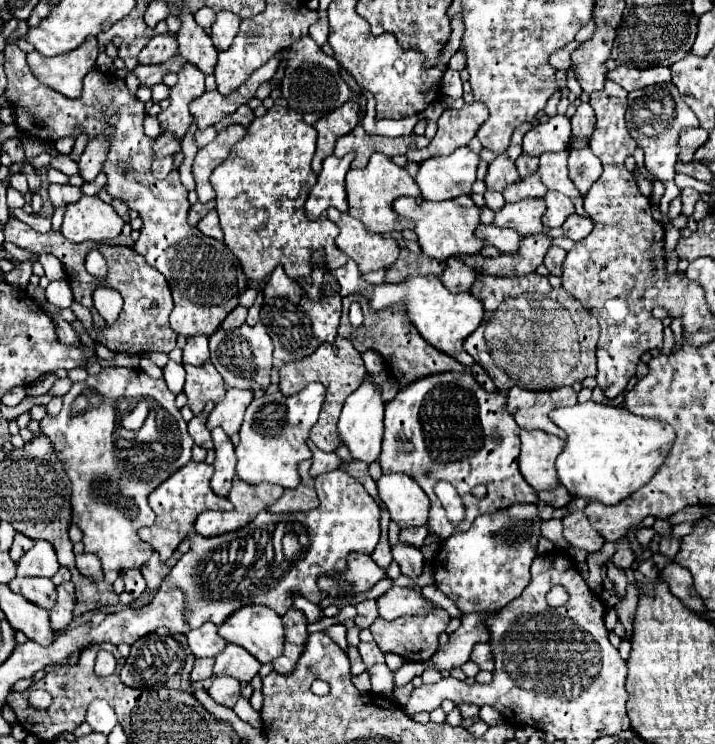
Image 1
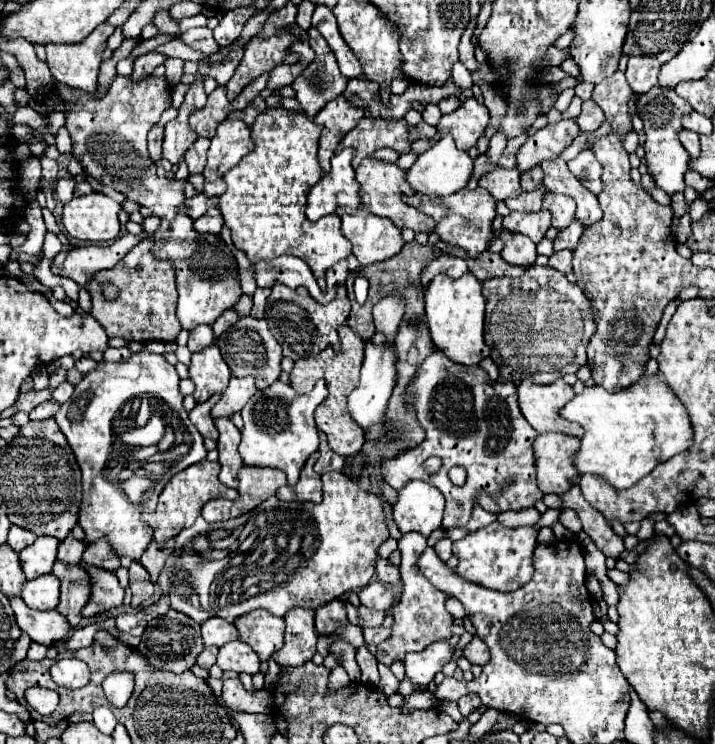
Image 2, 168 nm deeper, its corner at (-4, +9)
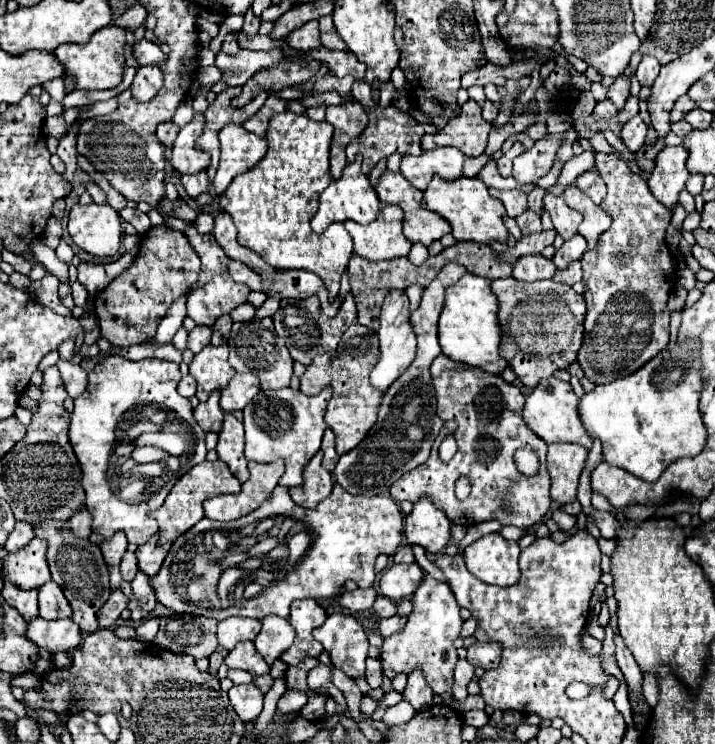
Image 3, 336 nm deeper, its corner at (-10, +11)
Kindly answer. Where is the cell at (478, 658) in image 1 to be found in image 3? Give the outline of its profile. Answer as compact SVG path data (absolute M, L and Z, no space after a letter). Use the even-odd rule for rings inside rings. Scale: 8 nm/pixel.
M477 642L473 646L467 648L467 660L473 666L481 666L483 670L491 670L499 666L501 660L501 652L499 652L499 644L491 644L491 642Z

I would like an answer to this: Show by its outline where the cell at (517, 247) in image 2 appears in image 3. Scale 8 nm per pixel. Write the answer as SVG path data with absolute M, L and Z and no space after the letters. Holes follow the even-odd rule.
M533 254L533 256L521 256L513 264L513 278L525 280L525 282L535 282L543 278L553 278L555 274L555 264L545 258L543 254Z

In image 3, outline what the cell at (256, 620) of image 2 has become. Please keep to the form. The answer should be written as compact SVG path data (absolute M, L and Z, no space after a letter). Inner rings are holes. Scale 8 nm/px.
M265 616L261 620L261 632L253 640L257 652L265 658L267 664L273 664L295 640L295 630L289 620L279 616Z

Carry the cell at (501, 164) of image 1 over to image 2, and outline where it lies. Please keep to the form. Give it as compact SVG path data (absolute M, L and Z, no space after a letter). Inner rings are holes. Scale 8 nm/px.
M495 168L493 172L481 176L479 186L485 188L495 200L507 200L507 198L517 198L521 194L519 186L519 174L517 170L505 170L505 168Z

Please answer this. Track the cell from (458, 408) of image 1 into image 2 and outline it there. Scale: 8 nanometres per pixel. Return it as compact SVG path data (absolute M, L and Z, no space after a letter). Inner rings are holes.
M433 350L425 358L425 362L419 366L419 370L413 378L413 384L409 386L409 394L405 394L405 398L409 402L413 398L413 404L417 410L417 420L425 428L427 440L423 444L419 444L415 450L409 450L389 462L383 462L381 464L383 480L395 490L401 490L409 480L423 480L423 482L439 488L441 494L445 496L443 528L465 526L471 518L475 504L479 504L487 512L499 514L505 510L519 512L519 510L531 508L537 500L543 498L543 492L539 490L539 486L535 482L533 442L537 438L537 432L529 426L529 422L525 422L525 418L521 418L521 410L517 406L517 386L513 382L491 380L481 366L463 366L463 364L451 362L443 352ZM431 456L439 456L443 460L441 470L435 474L429 474L423 468L425 460ZM451 466L463 466L467 470L467 484L465 486L461 486L461 488L453 486L453 482L447 476ZM509 476L513 476L515 482L511 486L503 488L503 484Z

